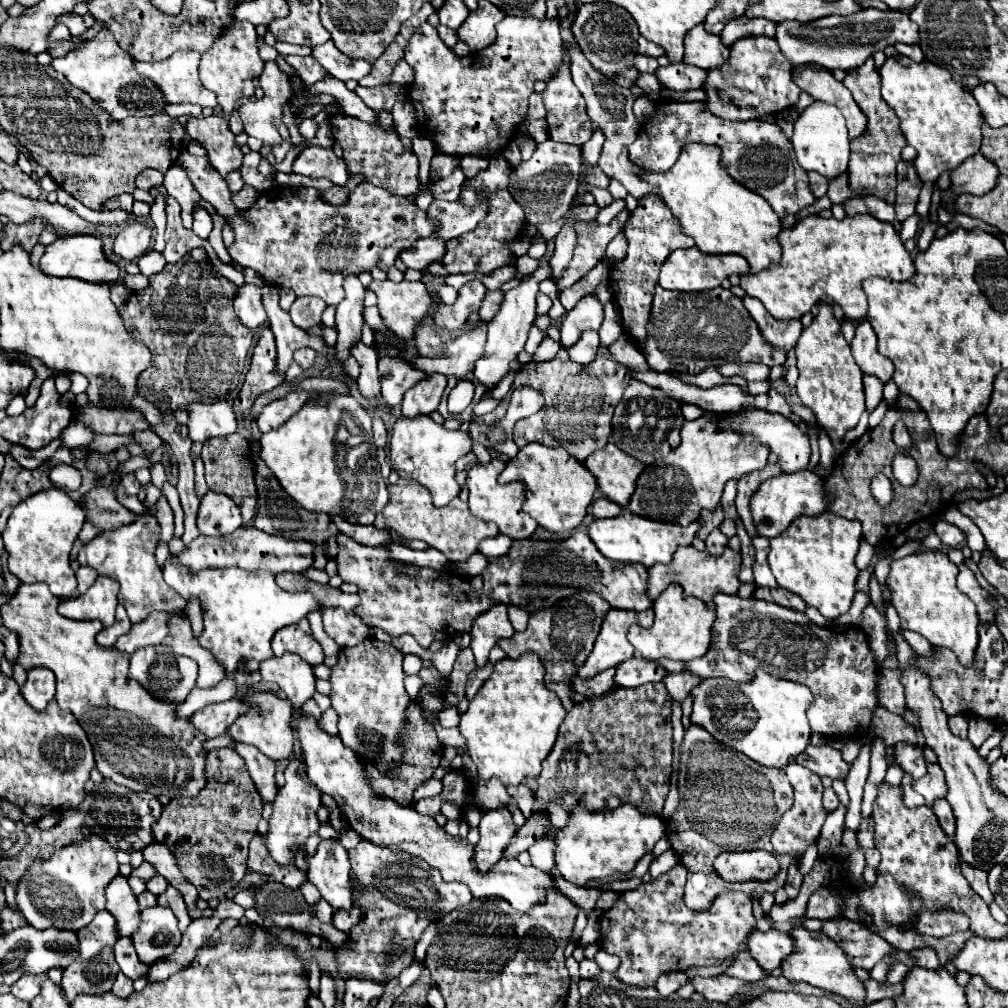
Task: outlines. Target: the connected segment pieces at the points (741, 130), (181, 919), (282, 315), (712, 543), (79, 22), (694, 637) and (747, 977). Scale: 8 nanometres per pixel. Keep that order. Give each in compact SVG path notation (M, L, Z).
M658 101L654 117L640 127L636 141L628 147L630 159L650 171L666 171L674 165L680 151L688 143L710 143L722 147L722 163L728 173L746 189L764 197L778 217L794 215L810 207L816 197L810 191L808 173L796 163L792 143L776 123L754 119L746 123L728 121L712 115L702 101Z
M168 885L168 889L158 897L158 905L168 907L168 909L174 911L174 915L176 915L176 919L178 919L178 927L180 927L180 931L184 931L184 929L190 925L192 919L190 919L190 915L188 915L184 897L182 897L182 893L180 893L176 887Z
M272 285L262 287L262 299L264 299L264 309L268 313L270 329L276 337L276 371L284 375L292 363L292 353L296 349L309 347L322 355L336 355L336 349L329 348L322 337L312 337L306 331L300 331L300 327L292 325L292 319L288 311L282 311L278 305L278 289Z
M716 527L716 529L708 535L708 539L706 539L706 551L708 551L710 555L720 555L720 553L724 551L726 543L728 543L728 537Z
M68 13L68 15L62 15L58 21L60 21L60 23L66 23L72 35L82 35L82 31L86 29L84 19L82 19L80 15L70 15L70 13Z
M672 583L668 589L654 601L652 605L656 617L654 625L650 629L644 629L640 625L632 625L628 631L628 641L634 645L636 653L646 659L678 659L678 661L690 661L696 657L702 657L710 645L710 627L714 623L714 613L706 609L706 605L696 599L682 593L682 587Z
M740 951L732 961L730 965L726 967L724 971L728 977L736 977L736 979L742 979L742 981L758 981L758 979L764 979L768 973L764 973L758 963L750 957L748 951Z

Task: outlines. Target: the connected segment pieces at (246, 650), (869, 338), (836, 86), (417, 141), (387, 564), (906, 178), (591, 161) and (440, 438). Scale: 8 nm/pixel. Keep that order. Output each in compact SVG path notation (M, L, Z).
M166 561L162 571L164 571L164 579L166 583L176 589L182 597L198 597L200 601L200 607L202 607L202 619L204 619L204 631L200 633L200 645L210 651L218 663L224 667L226 671L226 677L234 677L236 683L238 683L238 665L240 661L246 661L246 659L256 659L256 661L266 661L270 657L274 657L272 653L272 647L270 647L270 639L274 637L274 633L286 625L292 625L292 623L298 623L302 617L306 617L310 611L314 609L320 609L320 603L310 595L310 593L286 593L274 579L272 573L264 571L264 573L246 573L246 571L240 571L236 567L232 569L204 569L200 573L188 573L186 569L184 571L184 577L178 575L178 569L180 565L176 561Z
M866 319L860 321L860 325L856 327L856 335L854 335L850 347L852 347L852 355L858 363L858 367L862 369L862 373L876 375L884 383L888 379L892 379L892 373L894 373L892 361L884 359L884 355L880 355L880 351L876 347L876 333L872 331L872 327Z
M796 67L794 73L794 83L806 91L808 95L812 95L818 101L826 101L836 105L848 123L848 131L850 131L850 139L858 137L860 133L864 133L866 129L866 115L860 111L860 107L856 105L854 97L850 95L850 91L834 79L834 75L824 69L824 67Z
M417 136L412 140L412 150L419 160L419 178L421 185L428 182L431 159L435 154L432 141L423 136Z
M338 533L336 539L336 561L340 565L338 575L342 581L356 583L362 599L356 613L360 619L364 619L364 623L368 623L368 627L378 627L390 637L408 633L426 649L432 641L444 641L456 633L470 631L474 617L494 603L492 599L478 599L478 591L468 585L468 579L454 573L430 571L430 575L424 575L424 569L408 569L412 565L390 559L384 547L362 545L350 537L344 537L342 533Z
M904 161L898 163L898 185L896 185L896 223L894 229L900 231L902 223L914 215L914 207L918 203L918 195L922 189L922 179L916 175L914 165Z
M594 131L592 139L582 145L582 165L586 169L594 169L598 165L602 143L604 143L604 133L602 131Z
M402 415L402 417L396 419L396 423L392 427L392 437L390 437L390 463L398 471L400 477L410 477L410 479L426 485L432 491L432 497L434 497L436 507L444 507L444 505L448 505L460 493L460 487L454 481L454 471L456 471L454 469L454 463L460 457L464 457L470 449L472 449L472 441L470 441L468 433L464 433L464 431L448 431L446 427L434 423L430 415L416 415L414 419L406 419Z

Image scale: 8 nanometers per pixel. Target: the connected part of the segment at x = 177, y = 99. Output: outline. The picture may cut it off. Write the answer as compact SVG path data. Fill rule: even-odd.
M178 51L164 61L136 61L136 71L148 77L164 95L166 103L196 103L216 107L216 95L202 87L198 79L200 53Z

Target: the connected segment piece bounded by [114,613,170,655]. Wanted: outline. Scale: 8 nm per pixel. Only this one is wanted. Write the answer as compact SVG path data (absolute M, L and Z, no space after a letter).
M152 613L152 615L148 615L148 619L134 625L128 635L122 635L114 643L114 647L120 653L132 655L140 647L158 645L168 635L168 627L166 627L168 617L170 617L170 613Z

